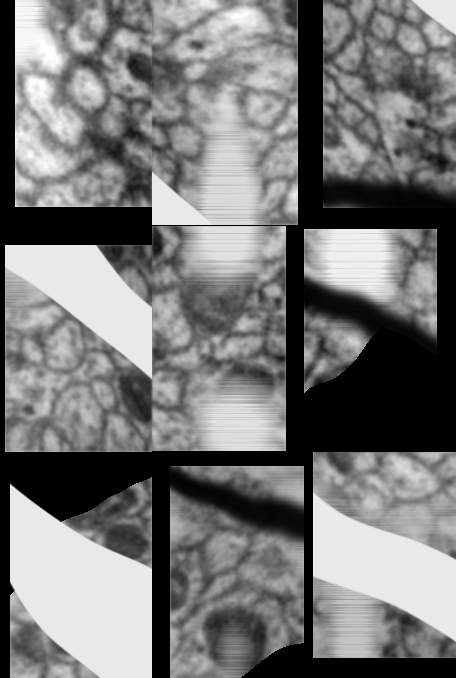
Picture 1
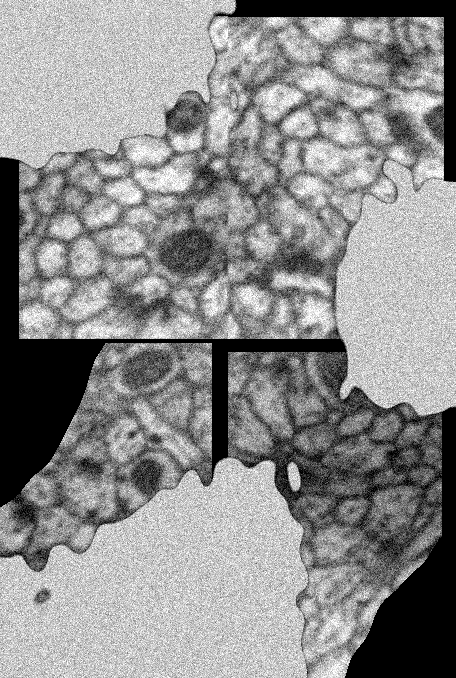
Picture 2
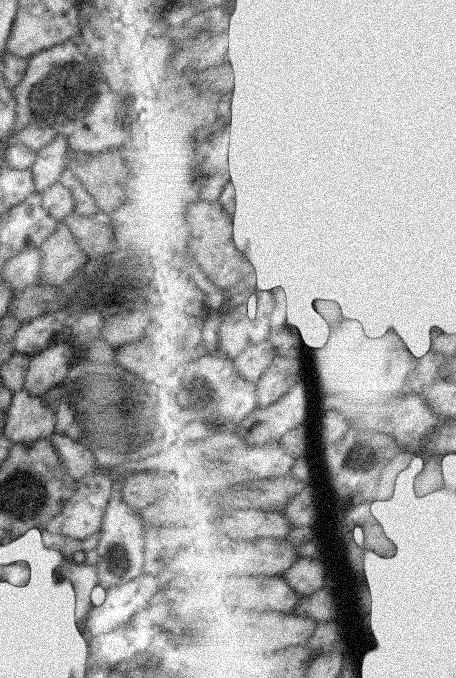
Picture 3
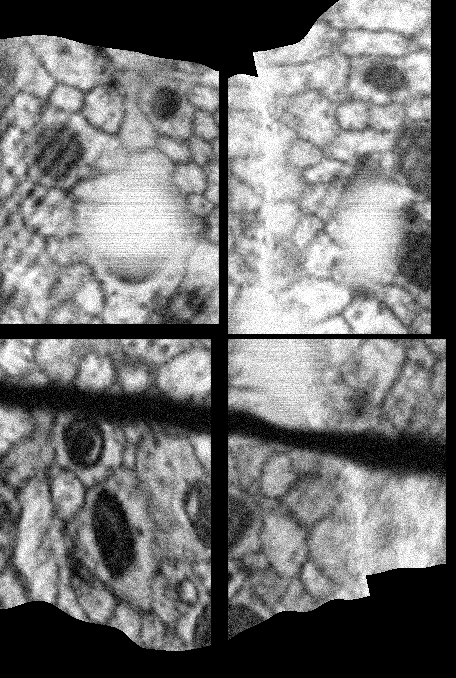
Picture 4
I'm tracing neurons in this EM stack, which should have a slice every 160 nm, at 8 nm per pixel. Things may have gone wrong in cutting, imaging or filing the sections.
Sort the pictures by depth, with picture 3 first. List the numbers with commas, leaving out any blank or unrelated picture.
3, 2, 4, 1

